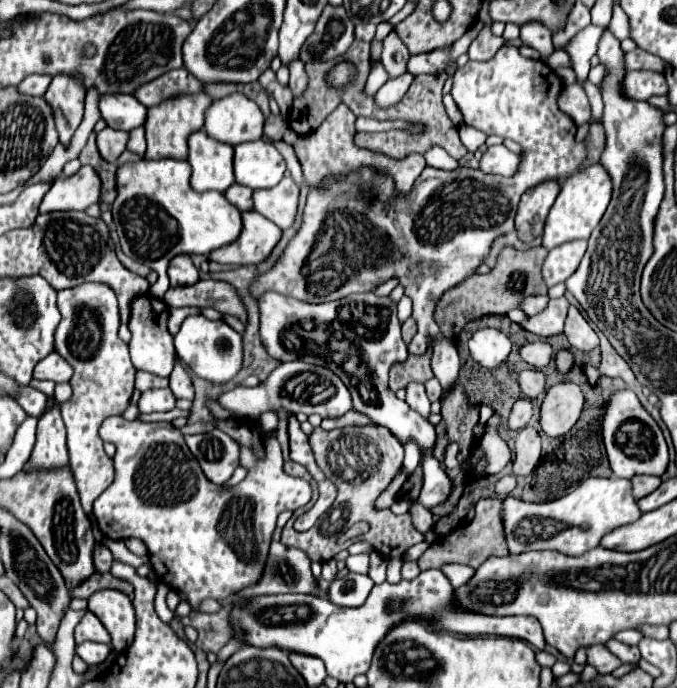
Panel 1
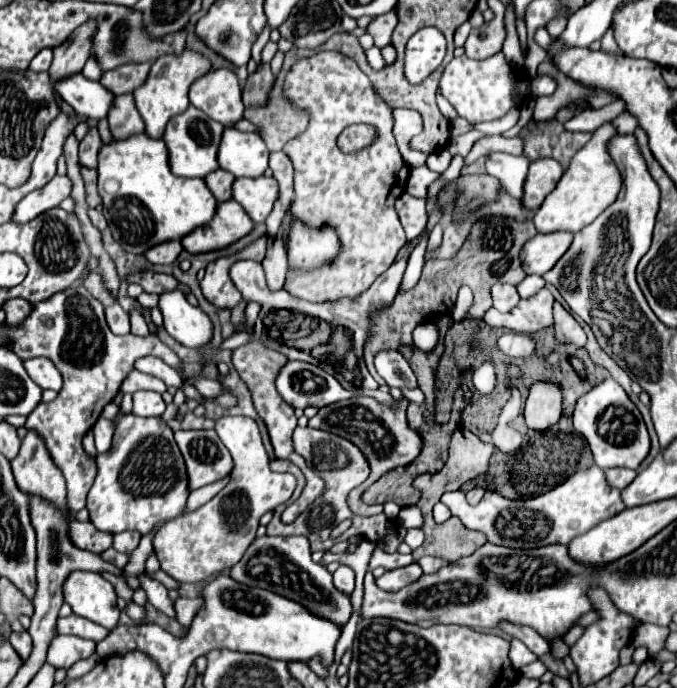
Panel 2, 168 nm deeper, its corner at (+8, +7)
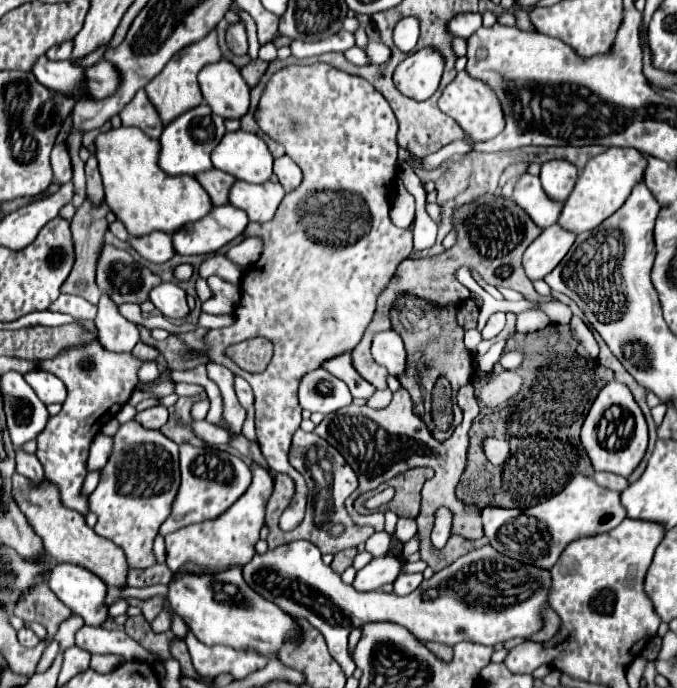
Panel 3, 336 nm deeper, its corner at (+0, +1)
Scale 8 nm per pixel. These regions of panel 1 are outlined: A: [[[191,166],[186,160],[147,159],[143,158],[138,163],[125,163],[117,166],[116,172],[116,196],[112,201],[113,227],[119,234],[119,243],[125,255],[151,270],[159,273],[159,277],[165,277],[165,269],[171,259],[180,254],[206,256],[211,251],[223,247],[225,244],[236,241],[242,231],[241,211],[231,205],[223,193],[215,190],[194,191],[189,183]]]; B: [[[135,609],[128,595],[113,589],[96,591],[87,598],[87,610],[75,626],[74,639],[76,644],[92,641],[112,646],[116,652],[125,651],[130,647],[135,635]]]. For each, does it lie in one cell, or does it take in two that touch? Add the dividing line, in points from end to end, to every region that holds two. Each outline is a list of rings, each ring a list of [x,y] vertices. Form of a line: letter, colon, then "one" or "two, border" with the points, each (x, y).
A: one
B: two, border (87, 610), (90, 610), (96, 616), (108, 632), (110, 644)

